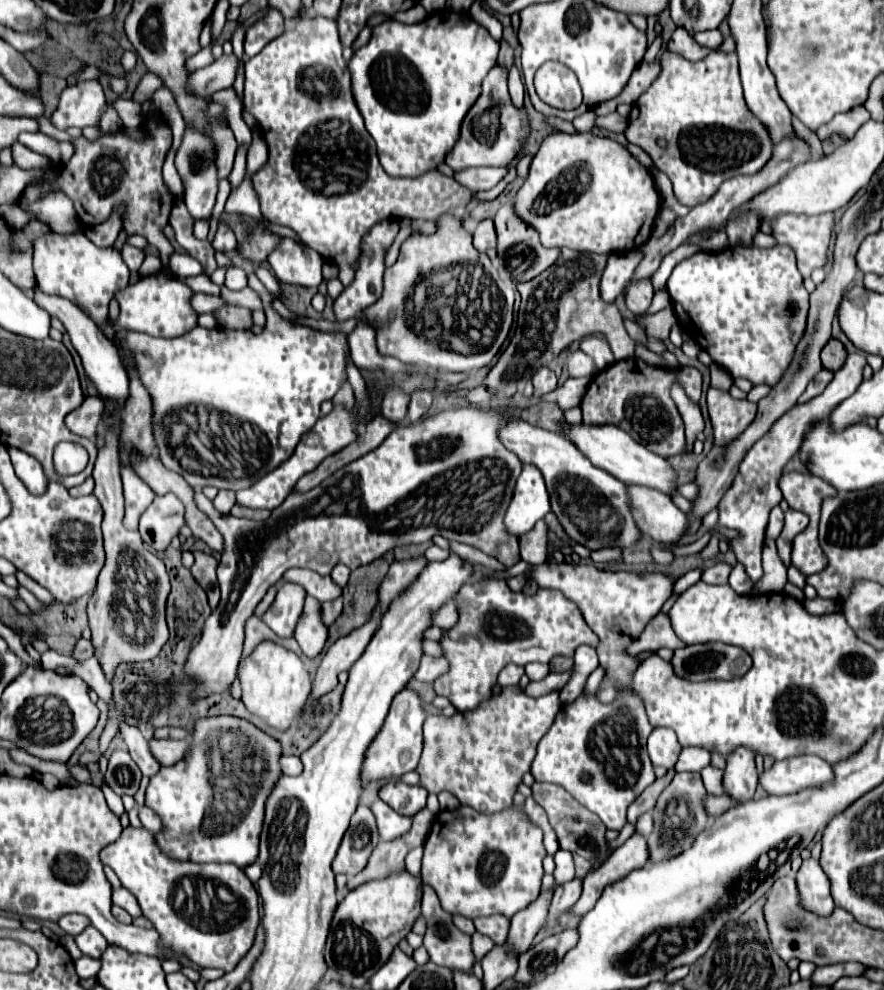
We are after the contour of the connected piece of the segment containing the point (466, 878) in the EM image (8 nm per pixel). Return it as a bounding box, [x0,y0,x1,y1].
[421,794,543,918]

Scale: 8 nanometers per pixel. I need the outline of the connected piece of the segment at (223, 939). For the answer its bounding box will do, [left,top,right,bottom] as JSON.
[101,826,259,972]

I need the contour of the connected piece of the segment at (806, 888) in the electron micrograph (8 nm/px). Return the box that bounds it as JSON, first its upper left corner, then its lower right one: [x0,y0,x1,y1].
[797,858,835,916]

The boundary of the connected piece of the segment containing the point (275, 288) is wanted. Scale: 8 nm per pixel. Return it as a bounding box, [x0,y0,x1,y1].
[255,266,279,294]

